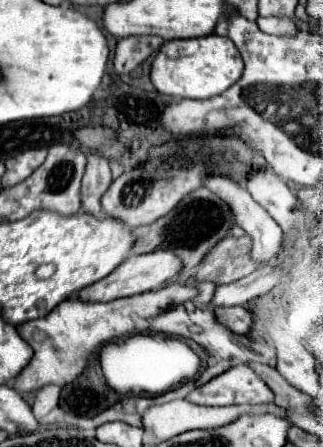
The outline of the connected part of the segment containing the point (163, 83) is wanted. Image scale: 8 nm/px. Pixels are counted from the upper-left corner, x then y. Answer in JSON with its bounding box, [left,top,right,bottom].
[151,34,243,100]

